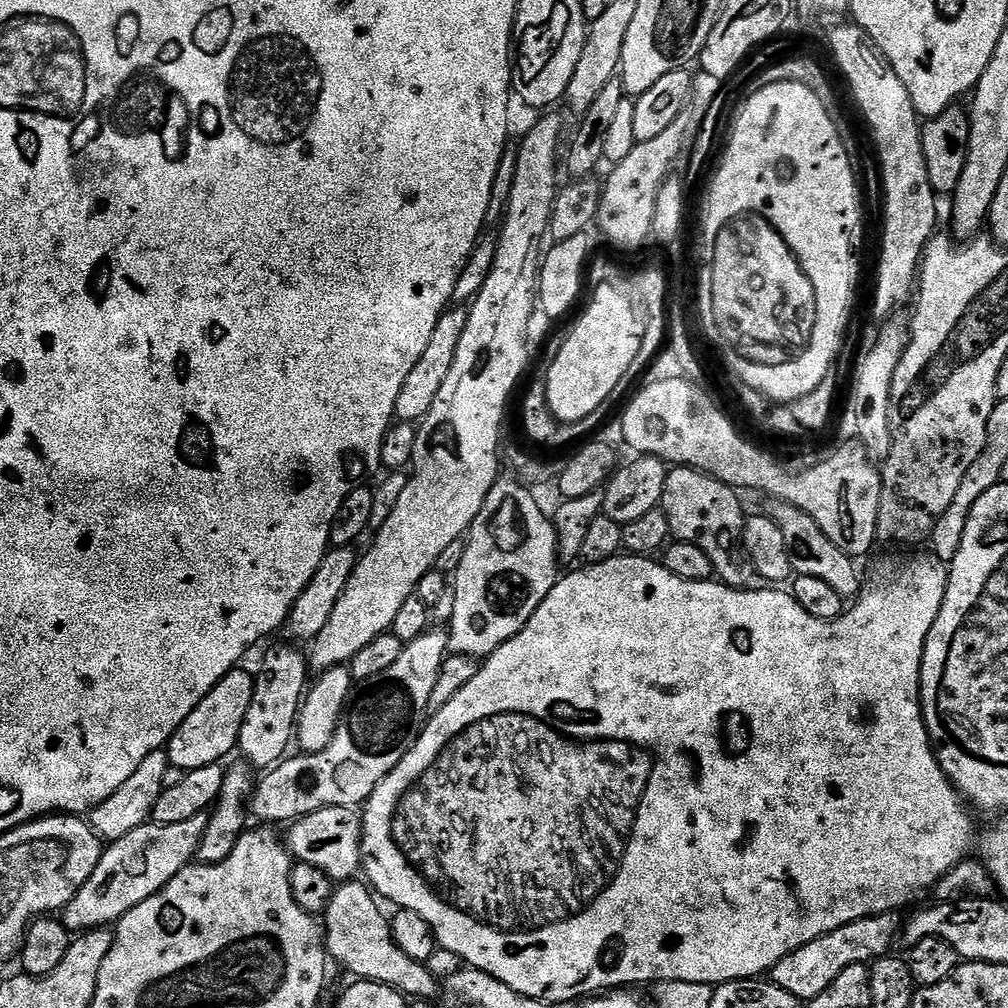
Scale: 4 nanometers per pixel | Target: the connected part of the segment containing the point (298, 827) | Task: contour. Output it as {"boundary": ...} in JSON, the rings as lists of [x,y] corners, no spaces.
{"boundary":[[[330,806],[295,821],[286,835],[286,847],[301,864],[318,866],[333,882],[348,882],[362,868],[360,847],[364,822],[356,808]]]}

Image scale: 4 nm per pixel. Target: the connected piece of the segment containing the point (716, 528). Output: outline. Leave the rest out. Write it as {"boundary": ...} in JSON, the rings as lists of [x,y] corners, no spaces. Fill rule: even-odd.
{"boundary":[[[676,466],[666,478],[661,505],[670,518],[670,530],[676,540],[698,546],[710,558],[712,571],[729,588],[747,589],[754,580],[754,569],[744,550],[744,522],[746,511],[740,505],[737,489],[708,476],[696,468]]]}

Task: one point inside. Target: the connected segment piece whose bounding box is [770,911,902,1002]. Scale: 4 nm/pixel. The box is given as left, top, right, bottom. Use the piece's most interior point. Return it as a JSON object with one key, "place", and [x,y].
{"place":[805,972]}

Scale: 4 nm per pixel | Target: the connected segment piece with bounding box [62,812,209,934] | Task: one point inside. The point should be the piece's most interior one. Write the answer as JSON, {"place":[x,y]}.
{"place":[132,868]}

